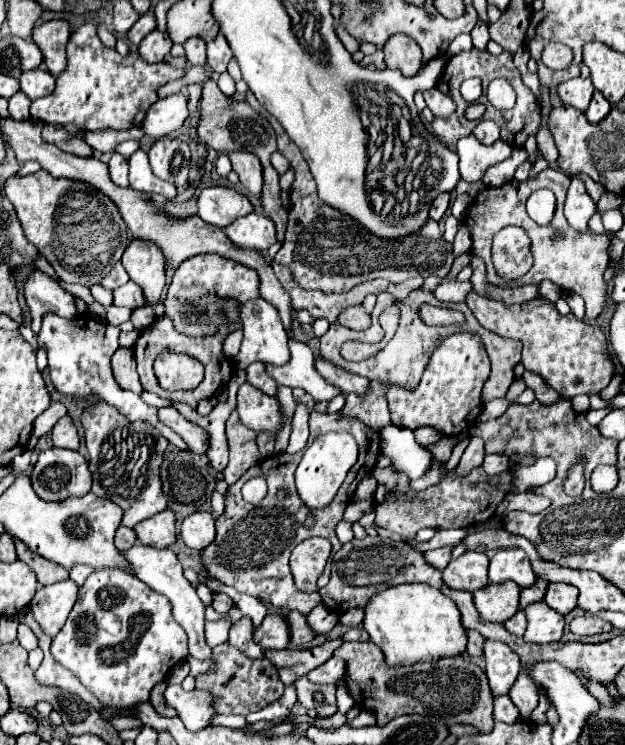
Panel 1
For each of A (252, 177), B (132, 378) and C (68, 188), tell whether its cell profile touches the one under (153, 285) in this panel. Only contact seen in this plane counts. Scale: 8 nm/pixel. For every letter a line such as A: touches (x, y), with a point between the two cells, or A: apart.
A: apart
B: apart
C: touches (124, 250)

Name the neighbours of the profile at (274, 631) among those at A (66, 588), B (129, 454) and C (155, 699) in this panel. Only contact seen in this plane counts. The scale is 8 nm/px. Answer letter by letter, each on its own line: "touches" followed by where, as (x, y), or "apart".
A: apart
B: apart
C: apart

